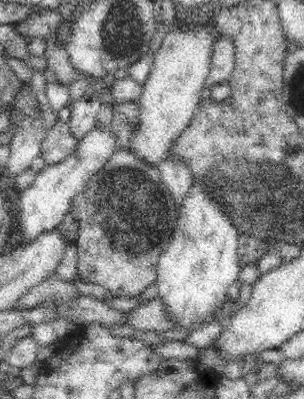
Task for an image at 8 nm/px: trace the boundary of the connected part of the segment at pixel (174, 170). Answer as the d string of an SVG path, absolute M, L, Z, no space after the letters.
M165 160L158 164L161 182L169 187L171 197L175 199L177 210L183 208L187 195L193 183L191 172L185 162L175 162L175 160Z

